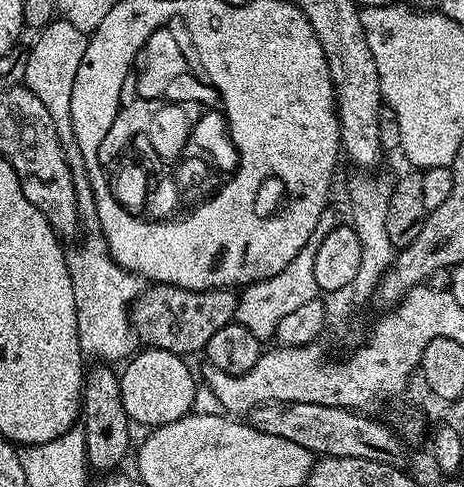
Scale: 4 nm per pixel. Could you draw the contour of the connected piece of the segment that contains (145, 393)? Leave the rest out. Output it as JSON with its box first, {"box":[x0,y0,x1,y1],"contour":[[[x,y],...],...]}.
{"box":[121,348,198,427],"contour":[[[147,348],[137,352],[121,370],[121,400],[131,422],[157,427],[170,424],[193,410],[198,381],[181,356],[166,350]]]}

